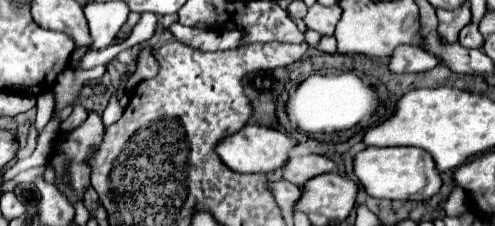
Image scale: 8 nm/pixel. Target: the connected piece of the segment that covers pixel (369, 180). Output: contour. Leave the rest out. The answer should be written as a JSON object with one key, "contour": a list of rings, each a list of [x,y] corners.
{"contour":[[[394,146],[394,148],[366,148],[354,156],[354,172],[362,188],[374,198],[386,200],[414,200],[422,202],[438,194],[442,188],[440,172],[426,150],[412,146]]]}

